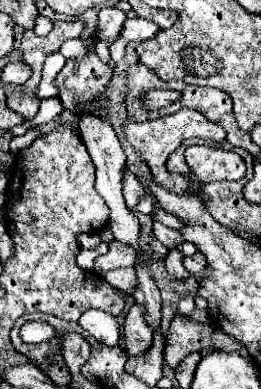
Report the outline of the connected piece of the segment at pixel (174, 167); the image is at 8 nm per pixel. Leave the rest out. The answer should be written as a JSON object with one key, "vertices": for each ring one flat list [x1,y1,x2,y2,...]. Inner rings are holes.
{"vertices":[[184,141,184,143,170,155,170,159,168,159,168,163,166,163,168,172,190,177,190,173,188,173,188,163,186,163,186,159,184,159,184,151,186,151,186,149,188,149,188,141]]}

